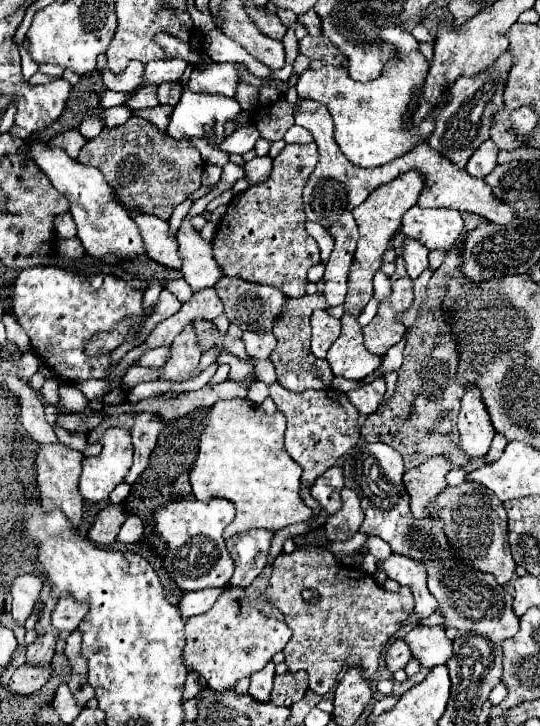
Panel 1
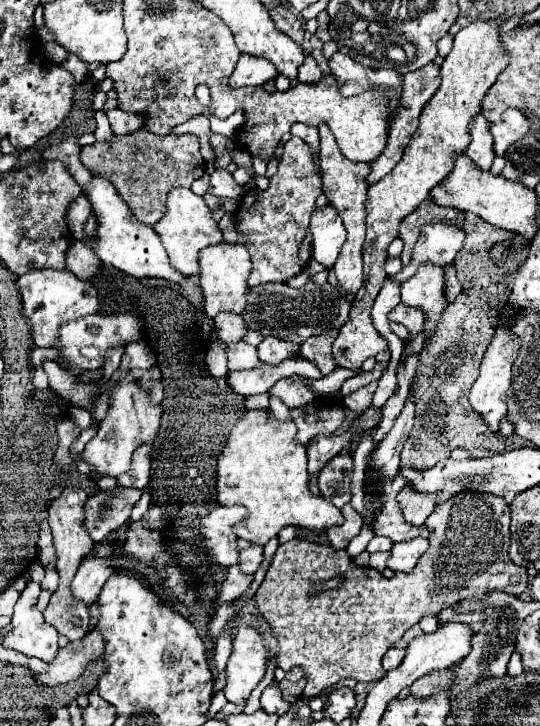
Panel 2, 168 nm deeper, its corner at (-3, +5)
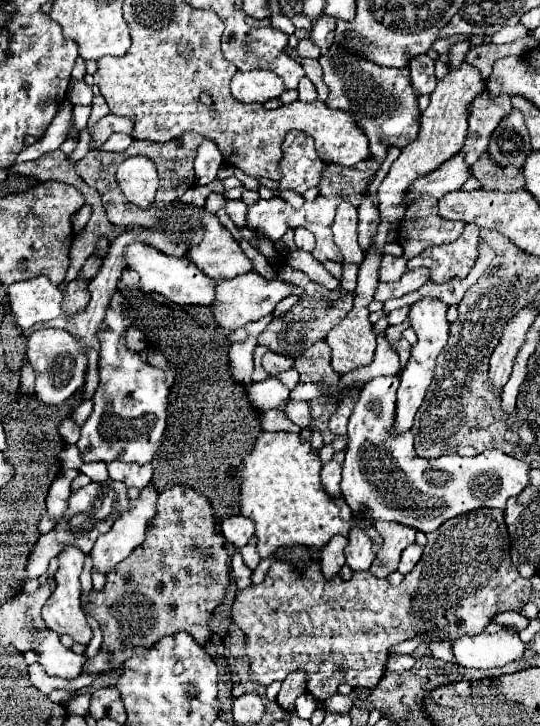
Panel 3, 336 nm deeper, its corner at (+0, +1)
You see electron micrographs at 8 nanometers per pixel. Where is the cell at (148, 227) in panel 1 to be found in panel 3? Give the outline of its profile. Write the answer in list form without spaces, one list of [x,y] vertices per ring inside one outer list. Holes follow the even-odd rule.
[[[205,213],[205,237],[201,245],[193,247],[189,259],[211,279],[233,279],[237,275],[255,271],[253,263],[241,251],[231,233],[221,227],[219,219]]]

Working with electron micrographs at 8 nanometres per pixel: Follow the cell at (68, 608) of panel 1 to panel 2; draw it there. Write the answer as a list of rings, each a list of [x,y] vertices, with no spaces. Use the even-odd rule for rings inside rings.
[[[102,543],[92,557],[88,557],[76,571],[72,579],[72,597],[92,605],[102,591],[104,583],[108,581],[108,575],[112,575],[112,547],[110,543]]]

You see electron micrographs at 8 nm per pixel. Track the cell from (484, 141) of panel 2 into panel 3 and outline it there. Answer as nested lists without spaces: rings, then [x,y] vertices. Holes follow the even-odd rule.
[[[455,155],[449,161],[445,161],[437,171],[429,175],[421,175],[421,179],[415,179],[409,185],[409,199],[405,199],[405,205],[411,205],[413,201],[421,199],[423,195],[431,195],[435,199],[441,199],[443,195],[461,189],[465,179],[471,177],[471,167],[465,165],[463,155]]]

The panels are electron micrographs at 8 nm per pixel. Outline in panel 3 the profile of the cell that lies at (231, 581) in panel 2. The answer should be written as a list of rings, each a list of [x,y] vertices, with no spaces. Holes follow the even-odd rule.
[[[235,553],[231,557],[231,575],[233,575],[235,585],[237,585],[239,591],[251,585],[251,569],[245,567],[245,563],[243,563],[243,559],[241,559],[239,553]]]

